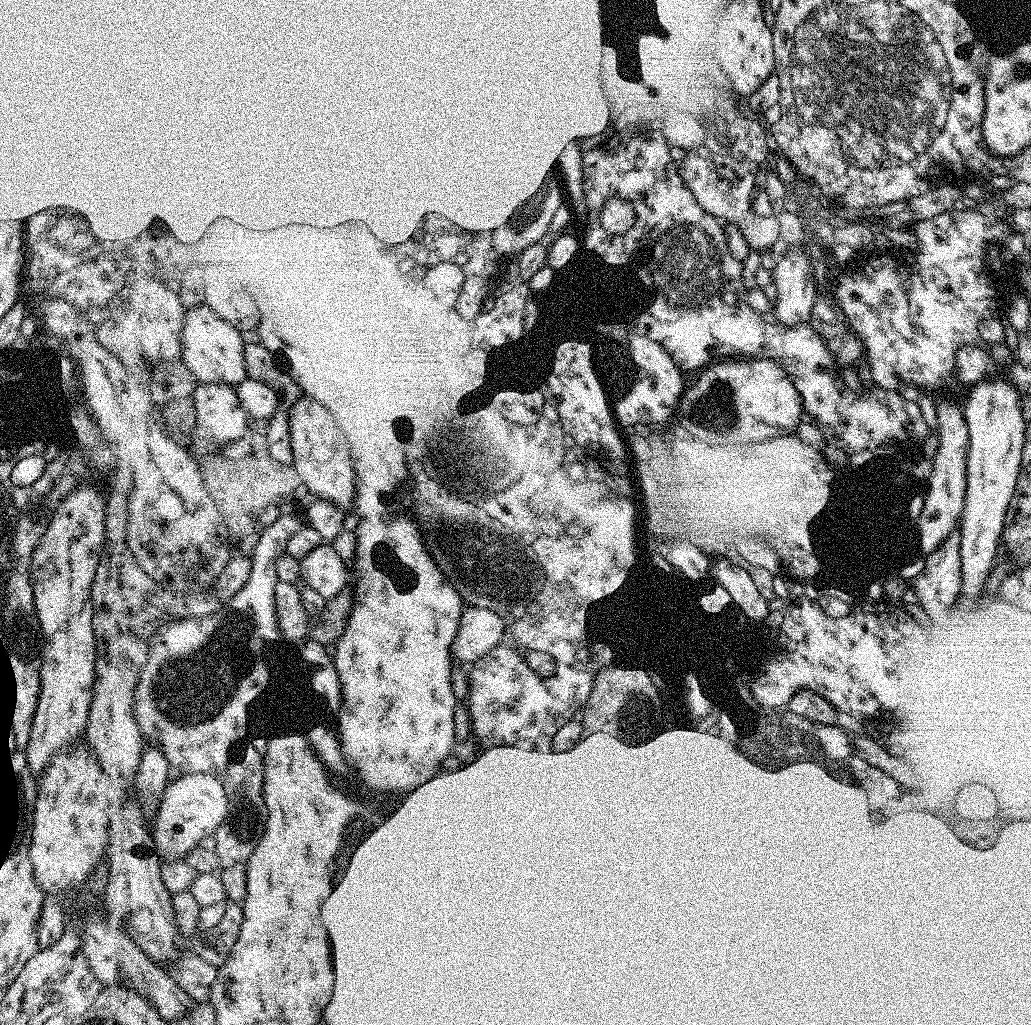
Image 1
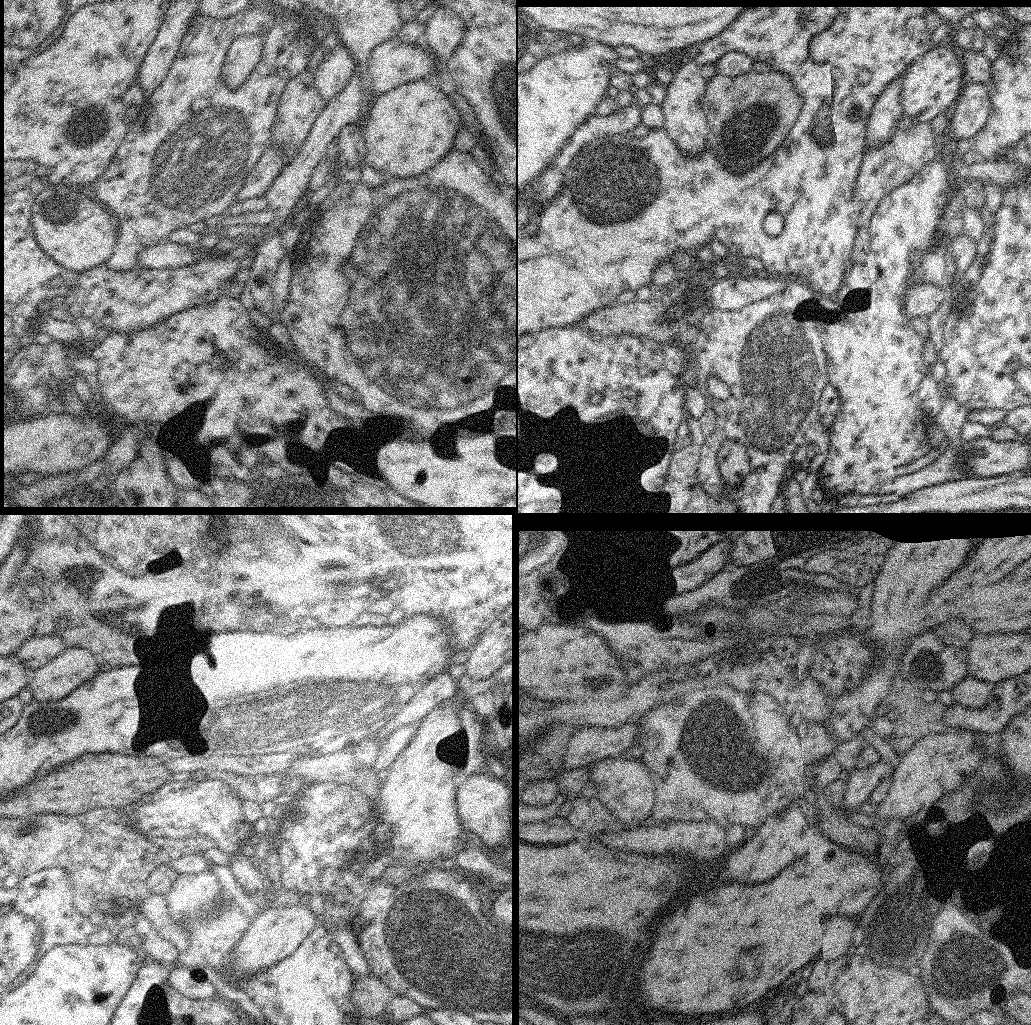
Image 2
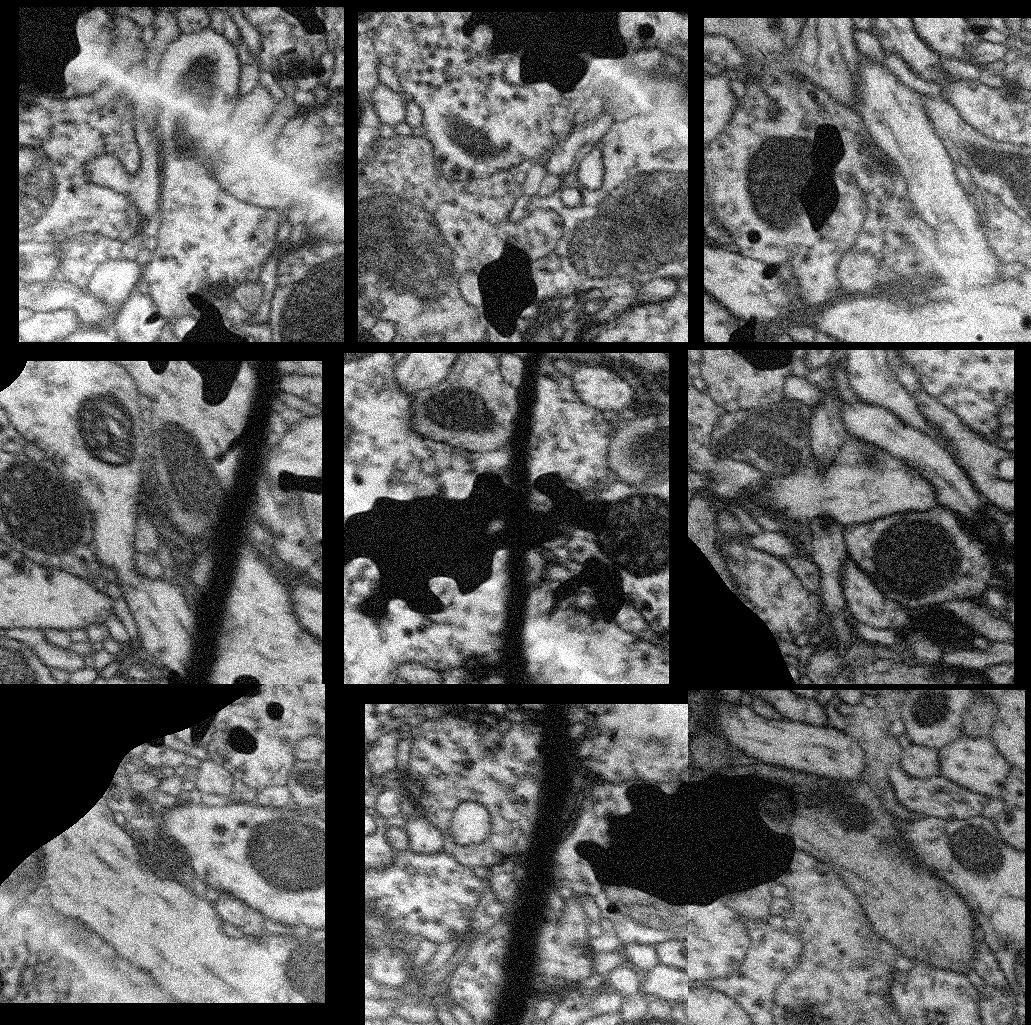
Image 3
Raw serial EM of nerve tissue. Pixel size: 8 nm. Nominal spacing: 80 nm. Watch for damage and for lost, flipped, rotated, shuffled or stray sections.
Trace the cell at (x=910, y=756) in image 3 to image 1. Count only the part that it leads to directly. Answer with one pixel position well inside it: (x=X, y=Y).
(x=260, y=399)

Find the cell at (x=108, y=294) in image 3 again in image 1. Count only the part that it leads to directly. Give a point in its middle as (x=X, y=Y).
(x=682, y=130)

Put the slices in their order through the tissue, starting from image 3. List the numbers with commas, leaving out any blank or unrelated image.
3, 2, 1

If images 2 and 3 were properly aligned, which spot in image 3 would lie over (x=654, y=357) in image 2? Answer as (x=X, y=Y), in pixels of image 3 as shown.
(x=575, y=98)

